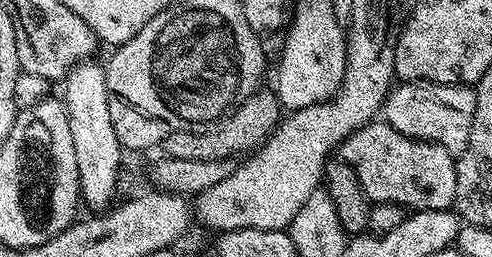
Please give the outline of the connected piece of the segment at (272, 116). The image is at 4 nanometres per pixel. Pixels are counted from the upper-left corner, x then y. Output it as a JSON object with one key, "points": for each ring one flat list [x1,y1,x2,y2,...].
{"points":[[251,92,247,96,251,97,246,102,243,100,221,122,223,125,219,129,212,130,211,133,180,133,182,131,174,131,164,142,165,152,171,157,192,159,193,161,225,161,233,158,235,156,233,153,242,153,241,155,253,154,258,146,265,145,267,137,280,124,280,116,278,117,278,113,280,114,280,102,277,96,273,92,258,92]]}

